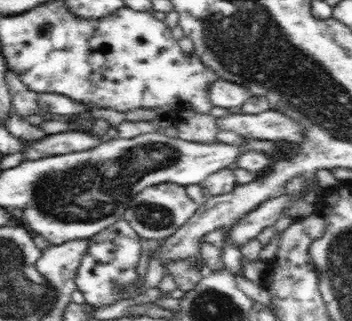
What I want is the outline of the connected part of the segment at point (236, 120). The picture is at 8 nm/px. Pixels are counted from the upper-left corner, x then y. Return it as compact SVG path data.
M269 109L259 114L231 114L216 118L220 131L232 131L245 140L287 140L300 143L304 138L304 127L288 116Z

